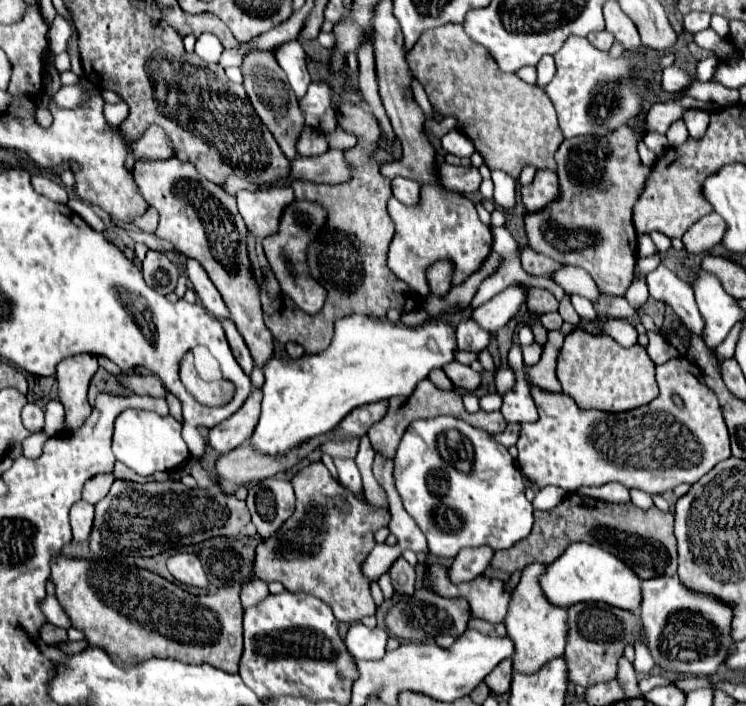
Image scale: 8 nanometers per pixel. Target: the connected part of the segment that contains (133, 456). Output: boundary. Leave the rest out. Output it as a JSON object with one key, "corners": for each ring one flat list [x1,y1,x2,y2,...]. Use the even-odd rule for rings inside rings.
{"corners":[[126,409,116,417,112,451,118,461,142,477,150,477,156,471,174,471,182,461,190,459,190,451,182,439,182,425,170,415,160,417,142,409]]}

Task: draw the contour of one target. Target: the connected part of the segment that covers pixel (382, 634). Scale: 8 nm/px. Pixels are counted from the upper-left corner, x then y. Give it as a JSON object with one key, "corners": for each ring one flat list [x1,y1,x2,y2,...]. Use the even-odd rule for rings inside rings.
{"corners":[[362,623,350,625,350,631,346,635,346,647,356,659,382,659,386,655,386,643,388,633,384,629,368,629]]}

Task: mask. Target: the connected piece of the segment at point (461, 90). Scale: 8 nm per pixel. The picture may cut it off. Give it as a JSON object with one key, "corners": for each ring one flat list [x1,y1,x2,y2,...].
{"corners":[[448,23,444,27,424,31,412,51,408,51,408,65,412,75,424,85,432,107,438,107,438,111,442,111,444,115,458,117,458,127,464,135,470,137,476,151,484,157,490,169,500,169,514,179,520,177,524,165,534,165,536,169,550,167,554,171,554,153,564,141,564,137,558,127,554,105,546,97,544,89,520,81,514,73,498,71,486,51,474,45,472,39,466,39,462,25]]}

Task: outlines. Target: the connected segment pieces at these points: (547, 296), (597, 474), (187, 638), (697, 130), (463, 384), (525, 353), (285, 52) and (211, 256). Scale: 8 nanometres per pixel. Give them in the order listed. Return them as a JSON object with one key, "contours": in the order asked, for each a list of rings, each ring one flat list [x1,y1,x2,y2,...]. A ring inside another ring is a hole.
{"contours":[[[536,291,534,299,530,299,528,309,534,313,550,313,558,309,558,299,550,291]],[[686,357,670,359,656,365,656,381,660,381,660,395,650,405,624,411,624,413,604,413,604,411,582,411,566,393,544,393,532,387,532,397,538,407,538,423,524,423,518,439,518,465,522,473,540,489,546,485,556,485,564,491,578,491,580,487,600,487,612,481,636,487,650,495,674,489,680,483,696,483,706,475,716,463,730,457,728,429,718,407,718,399,706,387,696,363],[678,395,684,407,678,407,672,397]],[[56,555,50,561,50,579,56,585,56,597,64,611,70,615,72,627,86,635,86,641,110,653,110,657,120,667,134,667,150,657,170,657,184,663,202,665,208,663,226,673,238,673,238,663,242,657,242,603,240,591,246,581,238,581,230,587,216,589,208,595,190,595,178,585,166,581,164,577,140,569,134,565,118,565,104,559,72,559,66,555]],[[684,109,682,113,682,119,690,131,690,137,702,137,706,127,708,127,708,117,710,113,708,111,702,111,702,109]],[[458,361,448,363,444,367,444,373,450,377,450,381,458,387,458,389,466,389,466,391,474,391,480,385,480,373,472,371,468,365,462,365]],[[532,343,532,345,528,345,528,347,522,347,522,357,524,357,524,365,530,367,530,365,534,365,534,363,540,361,540,357,542,357,542,347,540,347,538,343]],[[290,41,290,43,282,45,276,53,276,61,284,69,294,95,298,99,302,99,312,81,308,67,306,67,306,53,304,53,302,45,298,41]],[[176,157,158,163,138,163,136,179,148,205,156,207,160,213,156,235,174,243,180,253,184,253,188,259,196,259,206,269,226,307,230,309,232,321,244,337,254,363,262,367,272,357,272,335,262,321,258,281,254,279,248,259,248,229,238,213,236,197,204,179,192,163,184,163]]]}

